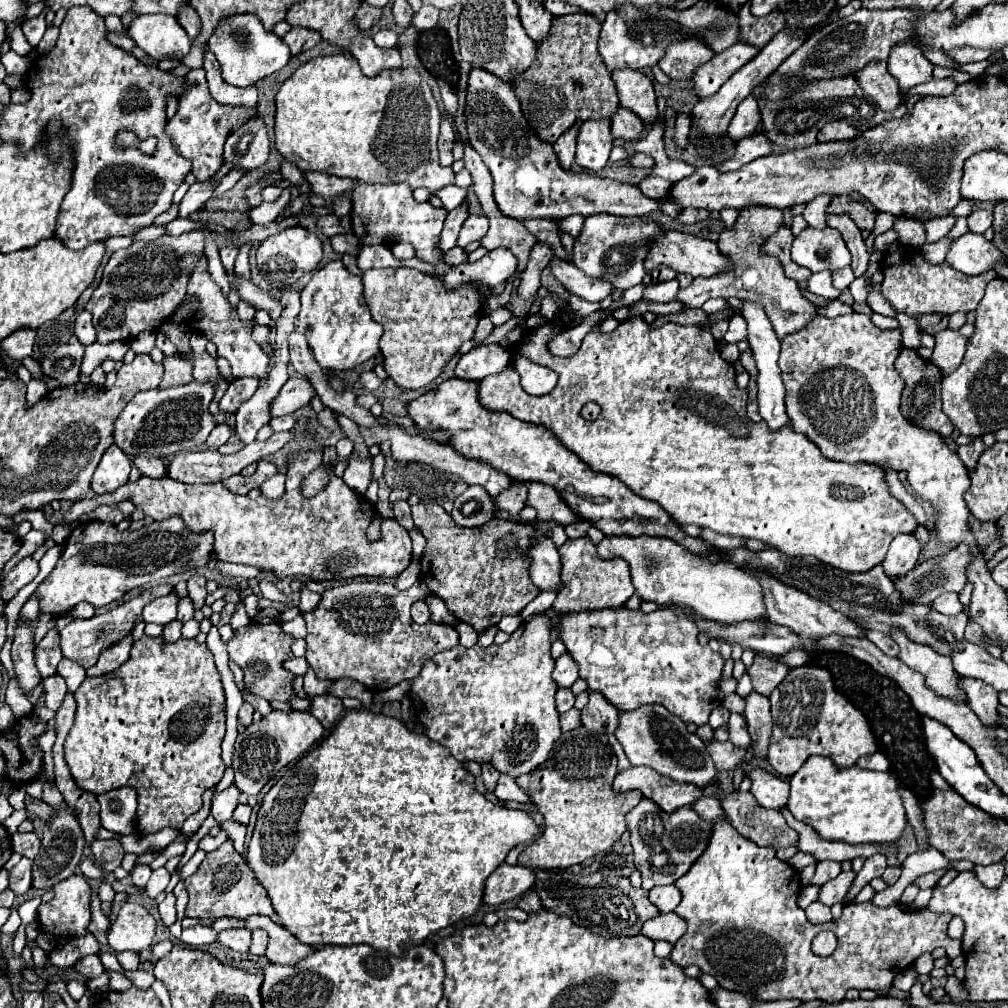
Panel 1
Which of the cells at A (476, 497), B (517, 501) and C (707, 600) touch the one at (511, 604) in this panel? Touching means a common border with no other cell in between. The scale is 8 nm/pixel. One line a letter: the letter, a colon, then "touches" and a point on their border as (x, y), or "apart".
A: touches (470, 526)
B: touches (506, 516)
C: apart

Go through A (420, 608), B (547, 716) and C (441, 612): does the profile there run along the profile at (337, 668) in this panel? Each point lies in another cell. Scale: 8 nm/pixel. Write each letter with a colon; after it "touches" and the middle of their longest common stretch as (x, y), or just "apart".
A: touches (415, 622)
B: touches (431, 657)
C: touches (442, 623)

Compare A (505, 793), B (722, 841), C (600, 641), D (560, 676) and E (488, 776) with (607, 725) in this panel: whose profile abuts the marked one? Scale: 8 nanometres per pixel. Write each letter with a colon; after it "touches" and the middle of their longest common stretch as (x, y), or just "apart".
A: apart
B: apart
C: touches (606, 698)
D: apart
E: apart

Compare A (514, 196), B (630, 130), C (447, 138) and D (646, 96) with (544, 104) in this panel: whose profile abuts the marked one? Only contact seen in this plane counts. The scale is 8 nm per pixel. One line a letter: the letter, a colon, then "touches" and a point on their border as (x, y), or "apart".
A: touches (527, 118)
B: touches (614, 112)
C: apart
D: touches (616, 88)

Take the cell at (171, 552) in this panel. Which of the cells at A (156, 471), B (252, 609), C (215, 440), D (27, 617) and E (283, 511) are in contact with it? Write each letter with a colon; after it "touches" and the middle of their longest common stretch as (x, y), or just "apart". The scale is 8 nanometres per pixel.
A: apart
B: apart
C: apart
D: touches (38, 602)
E: touches (190, 529)

